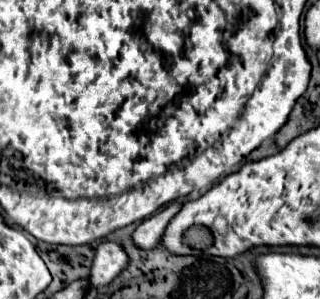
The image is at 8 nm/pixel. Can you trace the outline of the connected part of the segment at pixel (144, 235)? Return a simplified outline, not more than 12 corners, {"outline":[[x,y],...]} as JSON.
{"outline":[[171,203],[141,221],[133,243],[145,251],[155,249],[169,219],[181,209]]}

